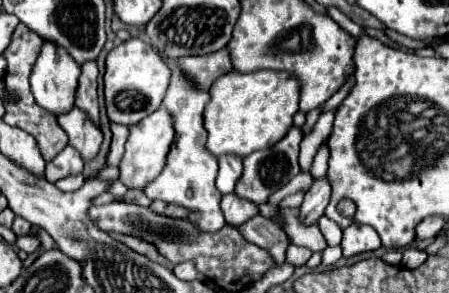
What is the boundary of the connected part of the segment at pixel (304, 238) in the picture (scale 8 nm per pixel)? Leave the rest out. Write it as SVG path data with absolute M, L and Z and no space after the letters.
M280 209L282 219L286 219L286 235L292 239L292 243L300 247L308 247L310 251L324 251L326 249L326 239L320 233L318 225L312 225L310 229L304 227L298 221L298 209Z

